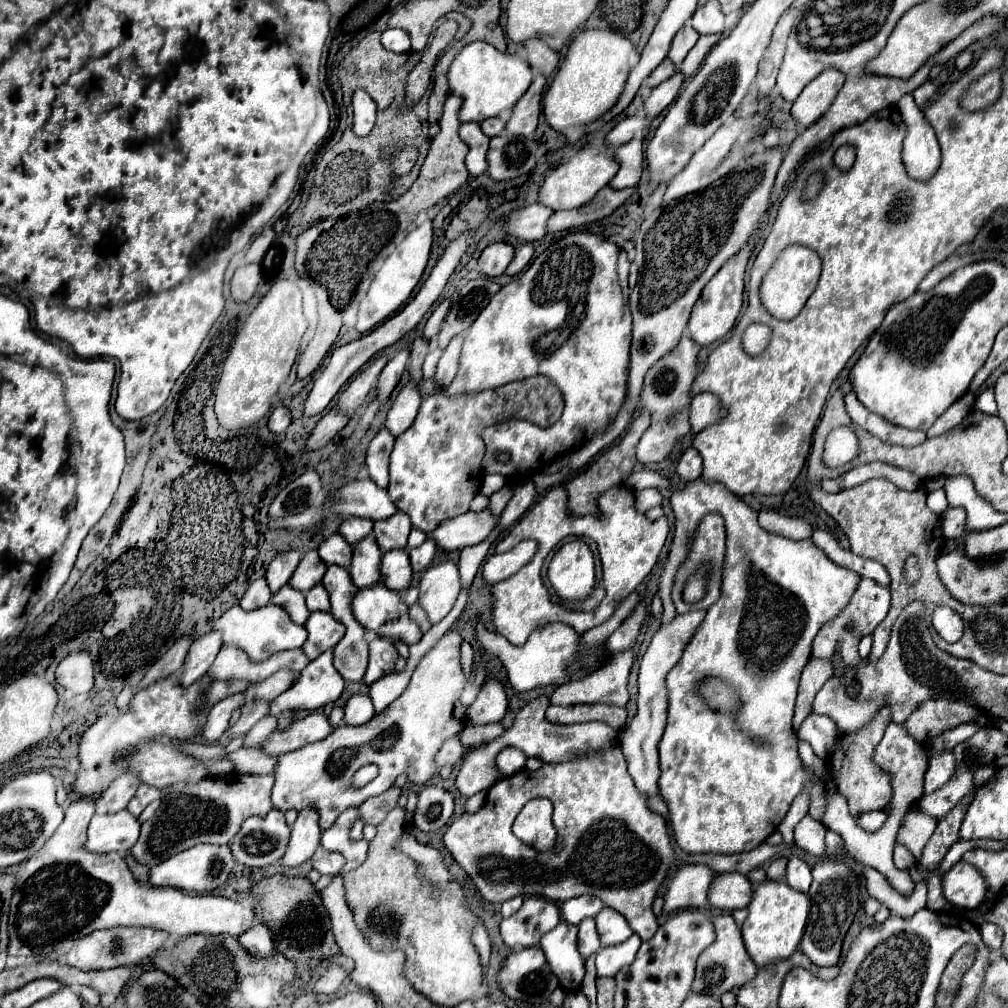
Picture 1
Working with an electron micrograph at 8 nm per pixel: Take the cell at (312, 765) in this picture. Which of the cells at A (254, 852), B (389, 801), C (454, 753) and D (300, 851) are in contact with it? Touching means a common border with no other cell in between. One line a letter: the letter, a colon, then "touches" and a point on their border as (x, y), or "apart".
A: touches (279, 809)
B: touches (375, 795)
C: touches (438, 750)
D: touches (317, 812)

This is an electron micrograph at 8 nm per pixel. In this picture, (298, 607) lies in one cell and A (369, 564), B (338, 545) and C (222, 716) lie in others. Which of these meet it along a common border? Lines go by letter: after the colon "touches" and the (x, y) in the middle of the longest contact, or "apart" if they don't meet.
A: apart
B: apart
C: apart

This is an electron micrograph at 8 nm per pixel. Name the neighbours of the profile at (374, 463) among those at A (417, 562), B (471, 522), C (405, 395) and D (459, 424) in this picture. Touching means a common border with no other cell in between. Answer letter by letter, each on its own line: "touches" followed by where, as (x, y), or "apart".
A: apart
B: apart
C: touches (389, 431)
D: touches (388, 462)

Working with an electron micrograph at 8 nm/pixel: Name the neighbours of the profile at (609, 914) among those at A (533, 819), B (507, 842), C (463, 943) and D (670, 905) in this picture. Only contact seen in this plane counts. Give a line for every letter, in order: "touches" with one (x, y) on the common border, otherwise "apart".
A: apart
B: touches (622, 915)
C: apart
D: apart

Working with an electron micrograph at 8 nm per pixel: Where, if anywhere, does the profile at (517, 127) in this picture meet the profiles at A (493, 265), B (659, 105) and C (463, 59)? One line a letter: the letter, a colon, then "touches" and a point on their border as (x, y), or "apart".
A: apart
B: apart
C: touches (520, 96)

